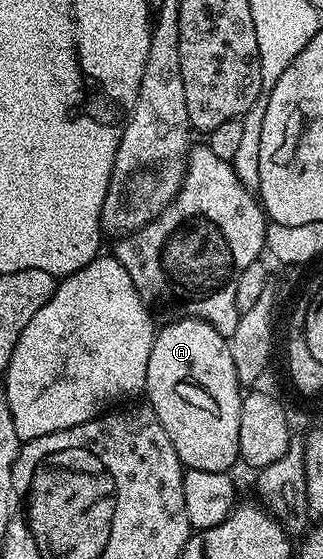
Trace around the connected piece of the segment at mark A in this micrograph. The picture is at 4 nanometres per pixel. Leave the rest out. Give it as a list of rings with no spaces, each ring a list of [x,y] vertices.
[[[180,317],[169,323],[154,334],[145,400],[156,411],[187,470],[225,473],[240,461],[240,407],[244,396],[227,334],[195,317]]]

